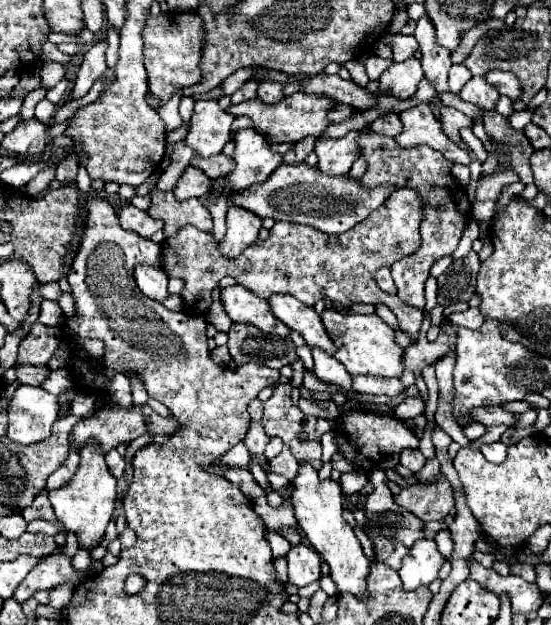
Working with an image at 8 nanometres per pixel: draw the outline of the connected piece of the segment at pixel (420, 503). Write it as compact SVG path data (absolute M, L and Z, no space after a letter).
M438 476L438 480L430 484L416 482L394 496L394 500L408 512L416 514L422 522L444 520L446 514L454 508L454 492L444 476Z

